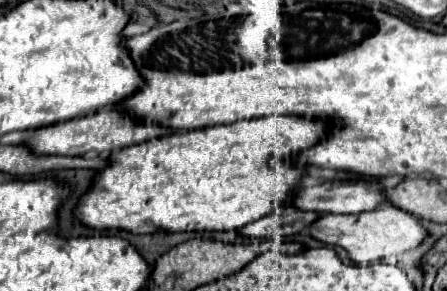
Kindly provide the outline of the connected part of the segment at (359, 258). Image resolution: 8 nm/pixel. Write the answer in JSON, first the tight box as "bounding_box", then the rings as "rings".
{"bounding_box":[307,204,427,264],"rings":[[[379,204],[375,210],[351,214],[351,216],[323,214],[307,228],[307,234],[323,244],[343,248],[349,260],[355,264],[377,262],[389,254],[401,254],[405,250],[417,248],[427,236],[423,222],[419,218],[405,214],[405,210],[395,210],[393,206],[387,206],[387,204]]]}

